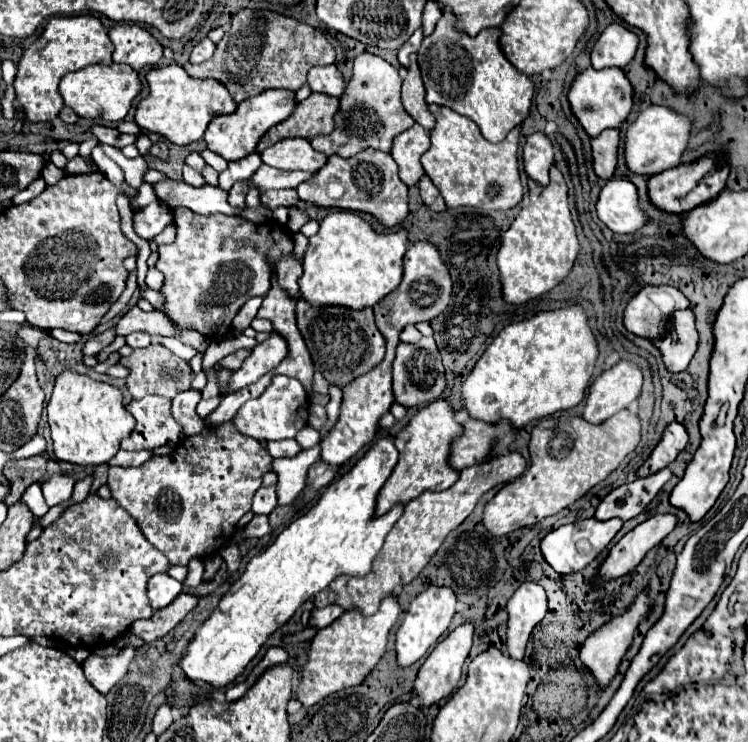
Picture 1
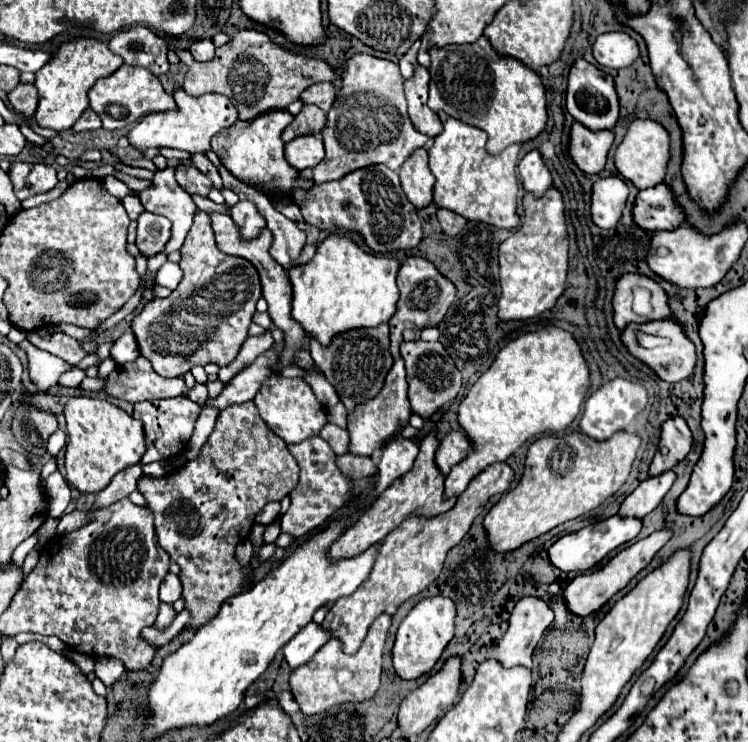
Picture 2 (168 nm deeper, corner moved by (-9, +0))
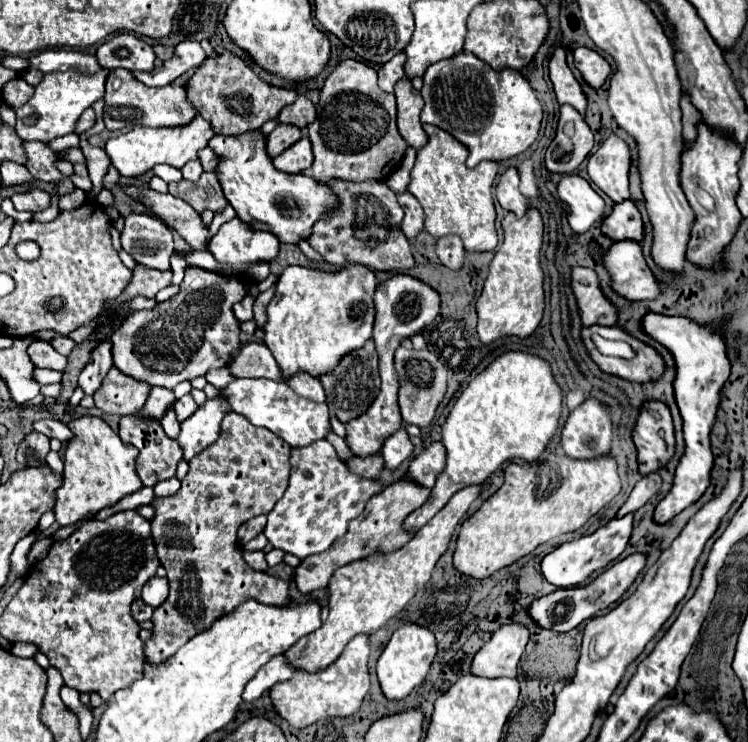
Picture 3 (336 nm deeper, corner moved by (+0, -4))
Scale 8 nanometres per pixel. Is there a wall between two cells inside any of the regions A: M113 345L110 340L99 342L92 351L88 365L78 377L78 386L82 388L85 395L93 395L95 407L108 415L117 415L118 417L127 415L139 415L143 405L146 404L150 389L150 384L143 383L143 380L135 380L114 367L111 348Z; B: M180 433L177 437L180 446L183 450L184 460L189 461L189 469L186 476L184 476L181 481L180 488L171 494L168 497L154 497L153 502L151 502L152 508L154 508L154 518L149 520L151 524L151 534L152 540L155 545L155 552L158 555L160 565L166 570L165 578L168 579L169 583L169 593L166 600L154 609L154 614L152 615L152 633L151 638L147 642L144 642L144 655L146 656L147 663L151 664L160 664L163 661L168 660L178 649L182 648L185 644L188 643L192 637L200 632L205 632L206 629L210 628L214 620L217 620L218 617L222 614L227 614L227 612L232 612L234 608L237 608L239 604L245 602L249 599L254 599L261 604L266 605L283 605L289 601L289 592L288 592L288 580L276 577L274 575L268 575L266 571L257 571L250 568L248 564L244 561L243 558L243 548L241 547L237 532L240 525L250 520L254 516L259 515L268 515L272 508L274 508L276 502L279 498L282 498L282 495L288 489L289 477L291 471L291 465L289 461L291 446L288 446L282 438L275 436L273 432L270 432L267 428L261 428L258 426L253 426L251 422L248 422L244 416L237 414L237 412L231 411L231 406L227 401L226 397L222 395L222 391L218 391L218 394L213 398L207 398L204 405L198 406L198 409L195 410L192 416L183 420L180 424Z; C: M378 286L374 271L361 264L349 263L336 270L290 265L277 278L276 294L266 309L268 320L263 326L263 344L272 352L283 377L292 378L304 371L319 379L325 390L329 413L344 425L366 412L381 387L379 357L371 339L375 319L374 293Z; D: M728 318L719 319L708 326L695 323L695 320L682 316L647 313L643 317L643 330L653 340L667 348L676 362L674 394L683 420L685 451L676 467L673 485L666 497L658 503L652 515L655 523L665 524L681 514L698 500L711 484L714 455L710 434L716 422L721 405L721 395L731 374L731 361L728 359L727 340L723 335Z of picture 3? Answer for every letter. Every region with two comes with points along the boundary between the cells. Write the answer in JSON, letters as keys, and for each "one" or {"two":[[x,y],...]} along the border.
{"A":{"two":[[113,367],[105,374],[99,385],[92,392],[93,394]]},"B":{"two":[[230,411],[221,419],[219,434],[215,440],[188,460]]},"C":{"two":[[370,339],[361,346],[348,351],[330,371],[319,378]]},"D":"one"}

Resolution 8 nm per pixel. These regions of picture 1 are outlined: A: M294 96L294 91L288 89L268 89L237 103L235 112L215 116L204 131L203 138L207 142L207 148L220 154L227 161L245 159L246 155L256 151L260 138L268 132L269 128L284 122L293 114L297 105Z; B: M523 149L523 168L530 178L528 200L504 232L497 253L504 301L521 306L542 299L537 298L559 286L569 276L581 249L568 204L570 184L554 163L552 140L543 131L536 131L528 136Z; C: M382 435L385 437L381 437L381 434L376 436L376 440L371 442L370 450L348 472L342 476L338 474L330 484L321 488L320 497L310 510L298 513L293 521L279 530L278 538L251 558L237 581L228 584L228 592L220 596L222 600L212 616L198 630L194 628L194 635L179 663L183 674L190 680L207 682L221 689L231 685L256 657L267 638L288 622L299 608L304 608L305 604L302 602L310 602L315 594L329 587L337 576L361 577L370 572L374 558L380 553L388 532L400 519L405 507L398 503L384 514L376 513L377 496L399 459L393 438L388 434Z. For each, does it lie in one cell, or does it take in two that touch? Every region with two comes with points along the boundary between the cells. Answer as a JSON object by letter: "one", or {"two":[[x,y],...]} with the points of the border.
{"A":"one","B":{"two":[[553,162],[548,168],[548,179],[545,184],[530,179]]},"C":"one"}

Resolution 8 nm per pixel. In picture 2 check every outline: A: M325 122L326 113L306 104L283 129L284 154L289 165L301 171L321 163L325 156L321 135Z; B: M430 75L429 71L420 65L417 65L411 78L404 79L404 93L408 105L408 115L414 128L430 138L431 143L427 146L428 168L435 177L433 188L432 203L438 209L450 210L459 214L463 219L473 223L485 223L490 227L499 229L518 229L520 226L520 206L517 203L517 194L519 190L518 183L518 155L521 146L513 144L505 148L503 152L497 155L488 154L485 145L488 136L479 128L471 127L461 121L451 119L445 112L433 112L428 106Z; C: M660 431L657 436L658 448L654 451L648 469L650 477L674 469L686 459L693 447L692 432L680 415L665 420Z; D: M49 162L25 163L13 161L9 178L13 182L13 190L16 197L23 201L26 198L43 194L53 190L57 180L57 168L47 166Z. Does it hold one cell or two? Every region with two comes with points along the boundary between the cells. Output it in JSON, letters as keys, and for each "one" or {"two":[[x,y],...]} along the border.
{"A":{"two":[[320,133],[298,135],[286,143]]},"B":{"two":[[438,113],[438,118],[442,123],[442,130],[431,140]]},"C":"one","D":"one"}

